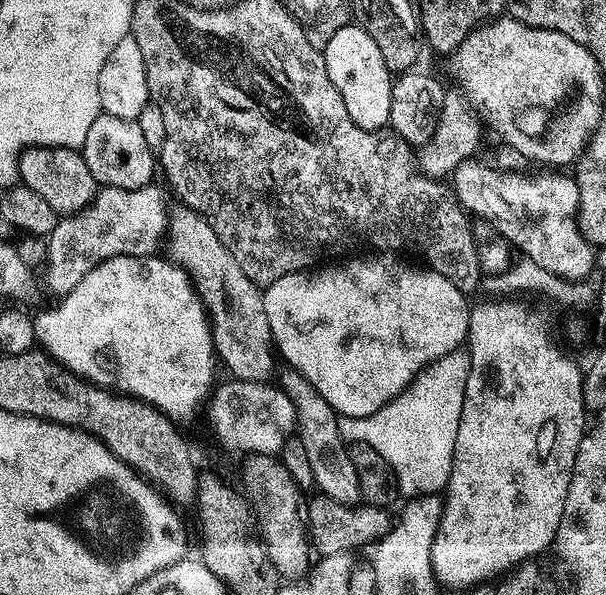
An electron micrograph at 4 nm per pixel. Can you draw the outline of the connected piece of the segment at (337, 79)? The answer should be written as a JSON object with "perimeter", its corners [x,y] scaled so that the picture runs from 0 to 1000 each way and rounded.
{"perimeter":[[[576,39],[564,45],[564,52],[551,57],[551,66],[538,72],[531,87],[545,139],[558,146],[558,160],[564,160],[571,187],[578,187],[578,200],[584,200],[591,213],[604,213],[616,220],[632,218],[644,205],[650,126],[632,104],[630,86],[624,86],[624,72],[617,72],[617,66],[611,66],[611,59],[604,59],[604,52],[592,42]]]}

